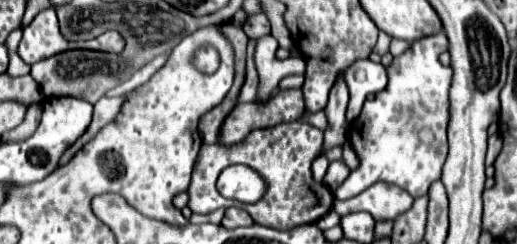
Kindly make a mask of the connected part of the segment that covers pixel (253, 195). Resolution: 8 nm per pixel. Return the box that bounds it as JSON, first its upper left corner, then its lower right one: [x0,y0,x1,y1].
[218,166,266,202]

